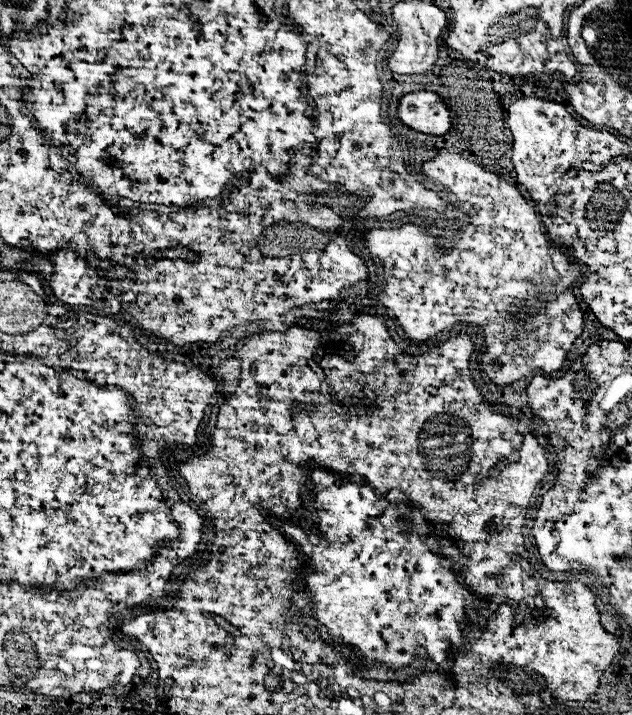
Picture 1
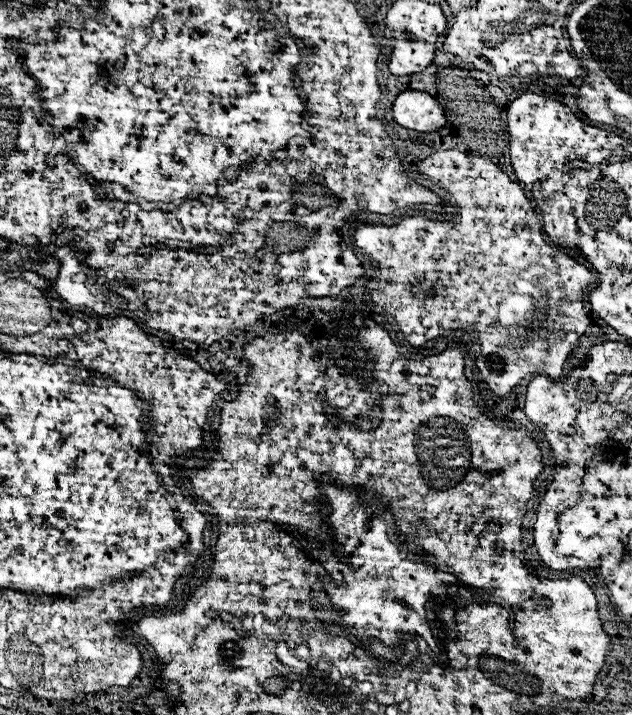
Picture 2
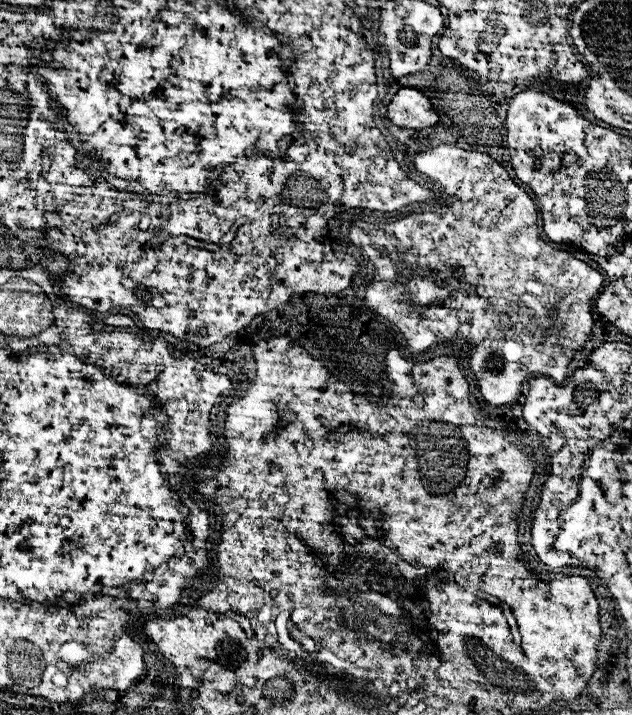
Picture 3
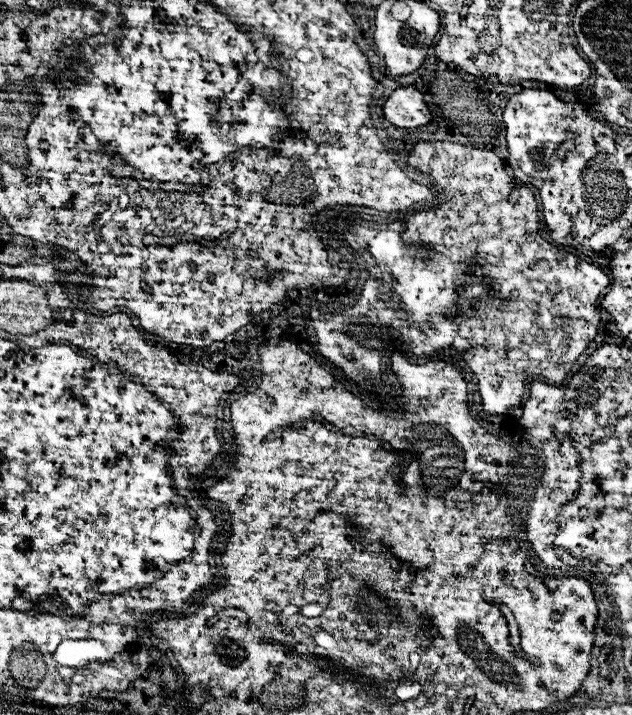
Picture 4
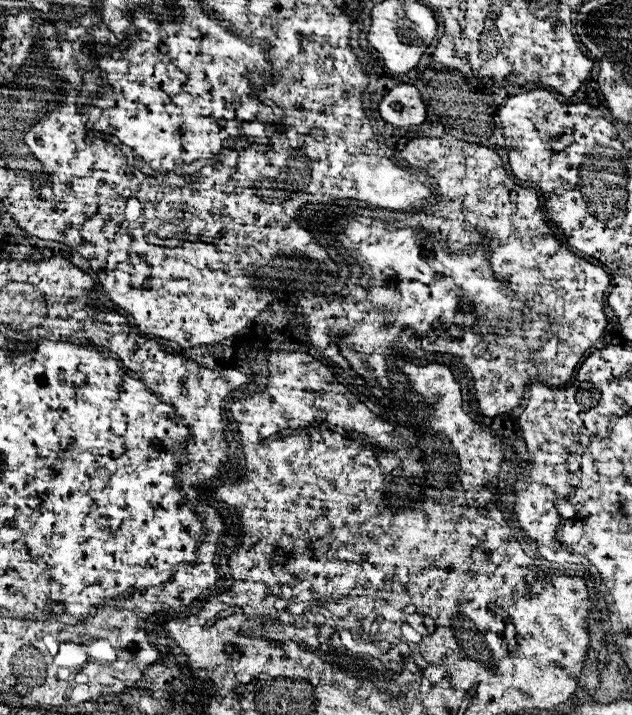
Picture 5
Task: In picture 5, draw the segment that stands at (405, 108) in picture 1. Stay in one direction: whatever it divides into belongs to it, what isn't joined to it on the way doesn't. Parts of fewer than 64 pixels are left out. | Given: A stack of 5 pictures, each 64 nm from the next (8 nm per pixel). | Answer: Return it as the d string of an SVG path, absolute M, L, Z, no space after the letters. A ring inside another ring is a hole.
M410 84L394 86L378 104L382 118L398 128L418 126L426 120L426 106L420 92Z

